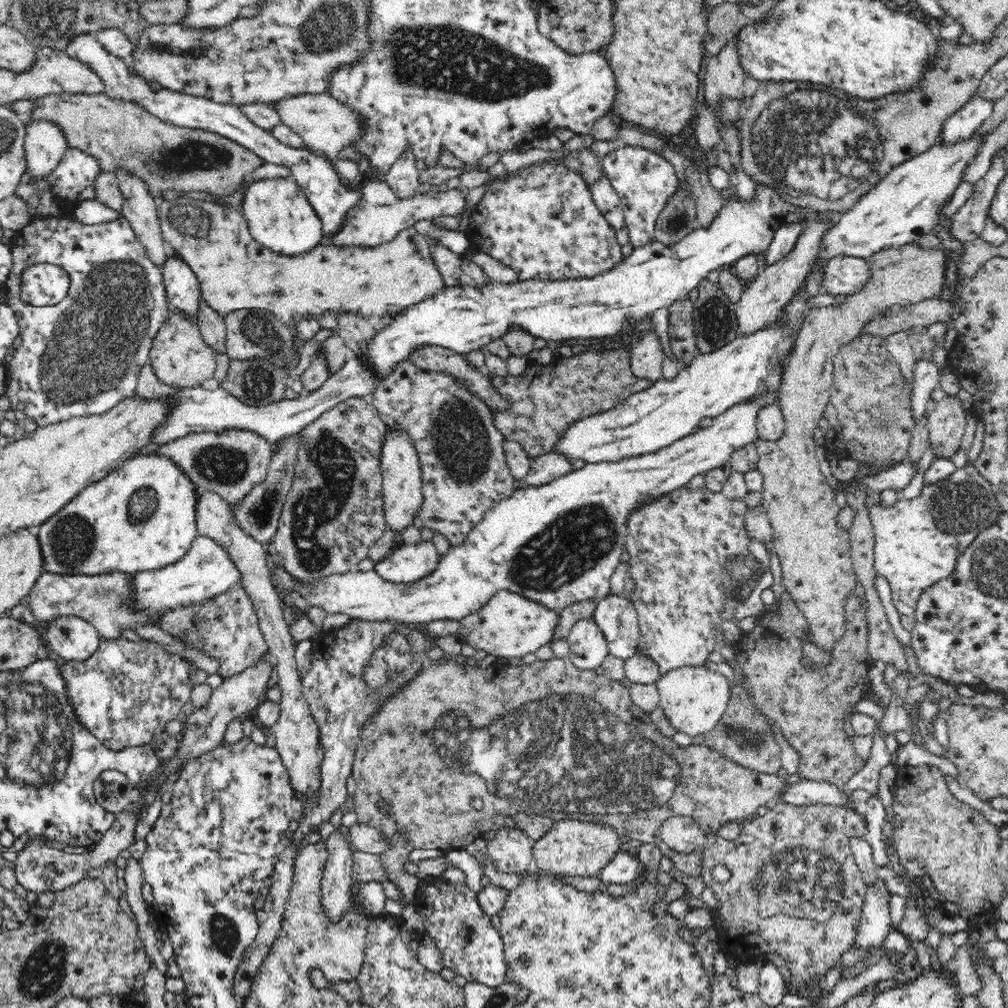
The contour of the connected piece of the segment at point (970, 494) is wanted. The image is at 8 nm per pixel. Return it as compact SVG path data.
M975 466L954 471L948 478L936 484L925 485L922 494L914 500L900 499L892 508L872 506L868 514L875 532L875 569L882 577L887 578L893 603L900 615L914 615L920 595L933 584L951 577L955 571L959 556L982 531L994 526L1002 513L996 493L998 490L988 482Z

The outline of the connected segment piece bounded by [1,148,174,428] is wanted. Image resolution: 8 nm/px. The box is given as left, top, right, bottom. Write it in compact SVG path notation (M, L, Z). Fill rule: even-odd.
M69 148L62 157L62 162L58 164L58 168L47 176L50 184L49 189L55 194L55 197L61 203L63 208L66 208L66 212L59 217L36 217L30 222L28 226L21 228L15 233L11 242L8 244L13 256L13 265L8 275L7 281L3 284L2 299L5 299L6 303L17 316L17 321L20 327L20 340L22 340L21 346L15 350L12 360L7 360L8 364L8 388L6 388L6 396L10 399L10 404L13 410L22 410L27 418L31 418L38 428L44 428L46 426L52 426L52 424L60 424L60 422L66 422L70 418L82 418L90 415L99 415L108 412L111 408L114 408L120 404L120 402L132 398L137 388L139 376L146 363L149 363L149 351L152 350L153 338L158 334L160 327L167 321L167 318L174 312L170 311L168 307L167 292L165 289L163 270L160 266L153 263L146 254L144 245L139 241L136 233L133 231L131 224L126 220L123 215L118 216L115 221L100 223L99 225L85 225L76 219L72 219L69 214L69 207L76 203L76 194L86 190L88 186L93 186L96 176L101 174L101 169L96 158L92 155L81 151L80 149ZM48 263L56 265L70 277L70 284L68 286L68 294L64 296L63 300L56 302L52 306L32 306L21 299L20 293L23 285L22 276L28 267L35 264Z

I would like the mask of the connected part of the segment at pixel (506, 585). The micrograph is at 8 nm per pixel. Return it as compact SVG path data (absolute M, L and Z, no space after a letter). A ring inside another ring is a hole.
M781 388L766 391L724 410L722 414L715 416L709 428L696 430L695 433L673 442L658 452L618 462L586 463L583 468L572 470L542 486L516 488L512 496L498 502L484 514L464 542L458 546L451 546L440 559L438 568L422 580L398 584L384 580L374 569L367 572L356 570L327 576L308 589L306 585L298 583L292 575L286 573L284 568L278 566L271 574L273 585L278 590L285 590L289 595L292 594L292 590L299 590L305 596L307 605L319 606L329 614L342 612L351 618L378 622L396 620L403 624L412 622L426 625L440 619L460 622L465 616L480 610L480 607L486 605L500 590L520 594L556 612L572 603L585 600L592 600L594 604L598 604L611 594L610 578L620 564L620 556L627 540L628 514L661 498L664 494L677 490L678 486L684 486L696 474L704 474L724 466L735 450L756 442L759 439L758 413L762 407L779 404L780 390Z

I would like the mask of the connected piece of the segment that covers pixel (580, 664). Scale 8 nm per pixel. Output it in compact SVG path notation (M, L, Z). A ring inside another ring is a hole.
M581 620L568 635L568 658L576 668L589 671L601 666L609 655L607 641L593 620Z

